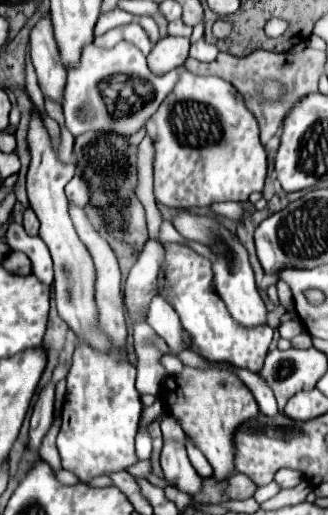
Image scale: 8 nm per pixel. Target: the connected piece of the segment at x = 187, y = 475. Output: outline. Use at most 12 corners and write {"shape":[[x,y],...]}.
{"shape":[[164,442],[160,466],[164,480],[194,496],[202,478],[186,448]]}

